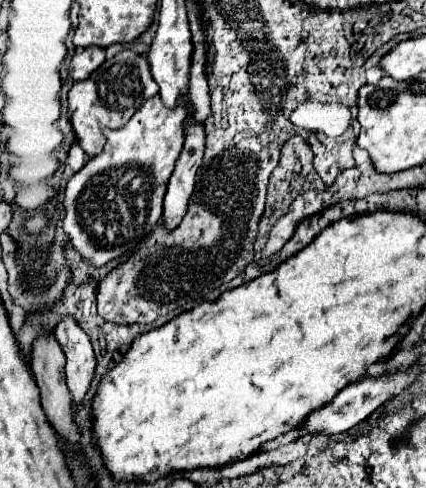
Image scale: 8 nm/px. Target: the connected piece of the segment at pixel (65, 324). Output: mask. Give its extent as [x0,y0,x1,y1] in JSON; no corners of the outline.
[55,316,95,402]

